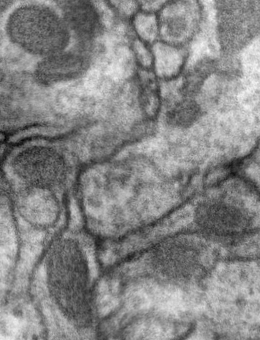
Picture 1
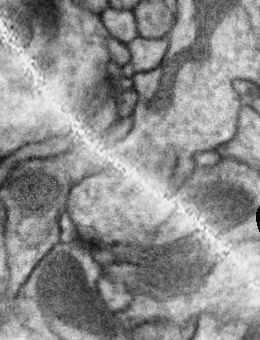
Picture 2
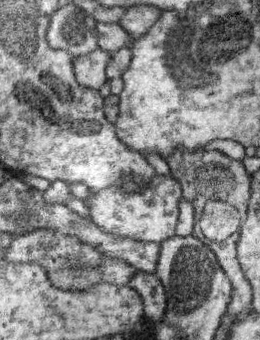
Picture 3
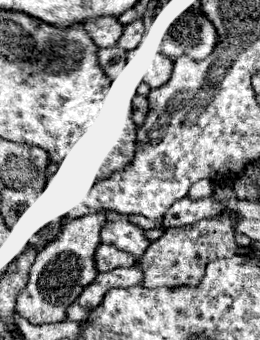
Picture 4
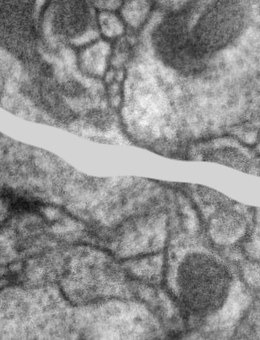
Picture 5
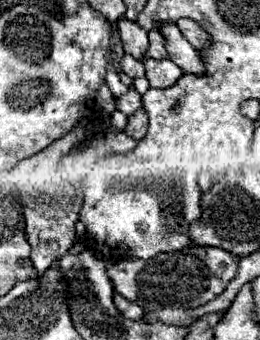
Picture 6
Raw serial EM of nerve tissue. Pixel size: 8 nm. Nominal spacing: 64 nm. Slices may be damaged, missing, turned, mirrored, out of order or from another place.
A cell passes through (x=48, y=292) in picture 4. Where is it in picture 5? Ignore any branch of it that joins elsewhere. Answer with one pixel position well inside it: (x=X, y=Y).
(x=209, y=289)

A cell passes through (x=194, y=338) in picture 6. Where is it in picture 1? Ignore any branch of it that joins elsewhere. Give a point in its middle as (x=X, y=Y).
(x=151, y=333)

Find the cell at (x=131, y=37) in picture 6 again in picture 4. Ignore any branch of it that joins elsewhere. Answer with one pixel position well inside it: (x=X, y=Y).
(x=133, y=33)

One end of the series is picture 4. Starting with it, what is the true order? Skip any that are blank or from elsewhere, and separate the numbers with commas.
4, 5, 3, 1, 2, 6

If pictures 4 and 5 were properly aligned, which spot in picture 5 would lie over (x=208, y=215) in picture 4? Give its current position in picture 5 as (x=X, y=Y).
(x=48, y=238)

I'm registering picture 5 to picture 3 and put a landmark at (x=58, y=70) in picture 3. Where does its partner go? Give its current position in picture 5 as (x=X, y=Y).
(x=59, y=62)

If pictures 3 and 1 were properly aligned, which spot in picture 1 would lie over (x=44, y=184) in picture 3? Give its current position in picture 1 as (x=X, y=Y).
(x=206, y=181)

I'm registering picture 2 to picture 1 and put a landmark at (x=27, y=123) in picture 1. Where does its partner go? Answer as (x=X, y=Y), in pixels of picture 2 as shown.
(x=20, y=142)

